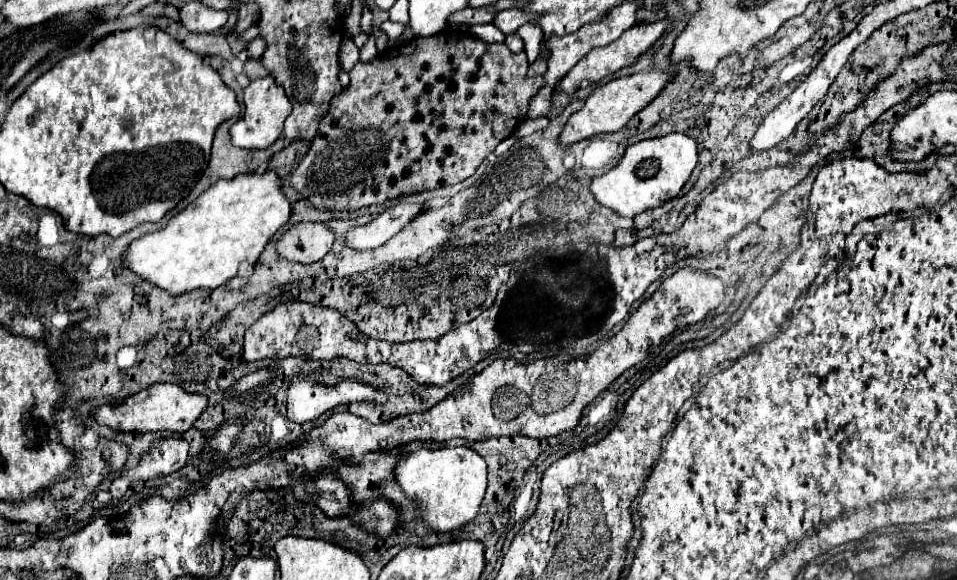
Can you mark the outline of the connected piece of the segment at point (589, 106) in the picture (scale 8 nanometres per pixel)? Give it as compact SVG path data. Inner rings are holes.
M650 70L650 72L638 72L634 76L626 76L626 78L616 78L616 80L610 80L608 84L604 84L604 86L598 86L588 96L584 106L568 118L566 126L562 128L562 134L560 134L558 142L562 146L570 146L570 144L576 144L580 140L592 138L596 134L620 130L636 112L640 112L664 88L664 84L670 78L672 78L670 72Z

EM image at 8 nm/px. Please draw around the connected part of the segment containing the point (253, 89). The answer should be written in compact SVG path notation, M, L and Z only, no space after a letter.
M272 76L254 80L244 88L244 106L246 106L244 114L230 128L230 142L236 148L248 148L248 150L252 150L252 148L260 150L260 148L272 146L280 138L280 134L284 130L284 120L288 118L288 114L292 110L290 100L284 94L284 88L278 86Z

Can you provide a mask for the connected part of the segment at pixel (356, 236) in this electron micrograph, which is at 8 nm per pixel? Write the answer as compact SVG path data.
M398 204L384 210L378 218L374 218L366 226L356 226L348 230L344 238L344 246L350 250L372 250L390 240L396 232L400 232L408 222L412 222L422 212L422 204Z

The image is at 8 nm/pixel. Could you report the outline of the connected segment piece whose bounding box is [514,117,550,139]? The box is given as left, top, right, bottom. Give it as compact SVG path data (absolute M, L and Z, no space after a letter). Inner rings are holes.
M547 117L538 118L535 120L526 119L520 122L514 131L514 135L521 139L538 130L543 130L549 124L550 120Z

